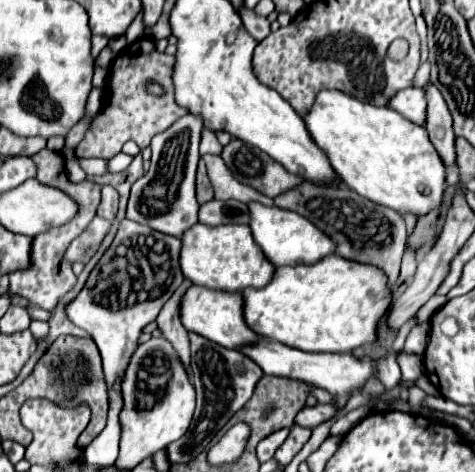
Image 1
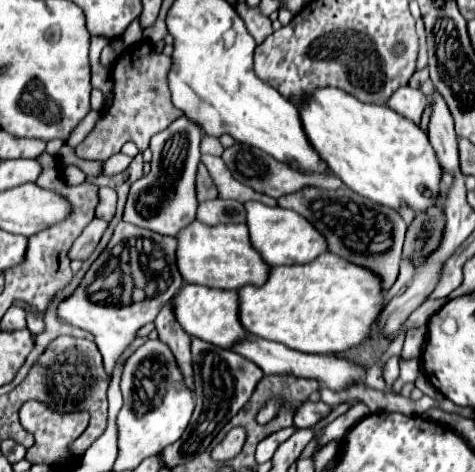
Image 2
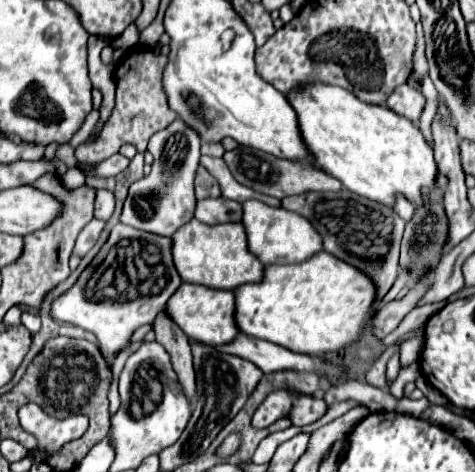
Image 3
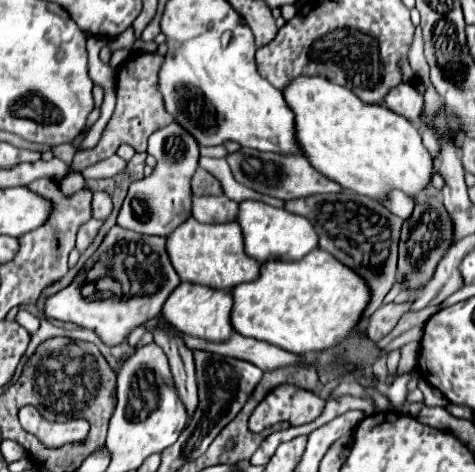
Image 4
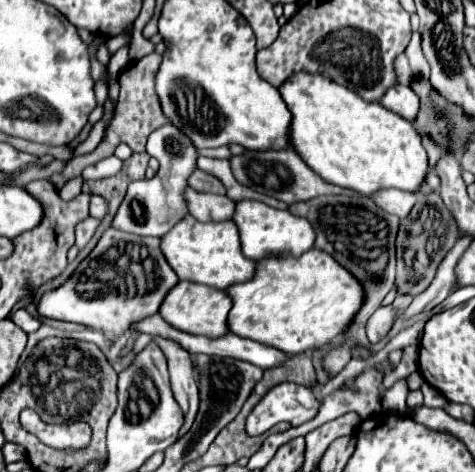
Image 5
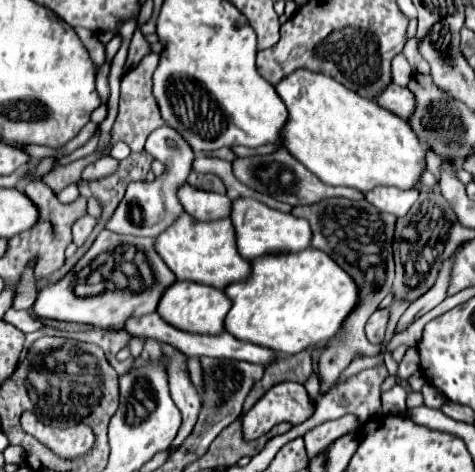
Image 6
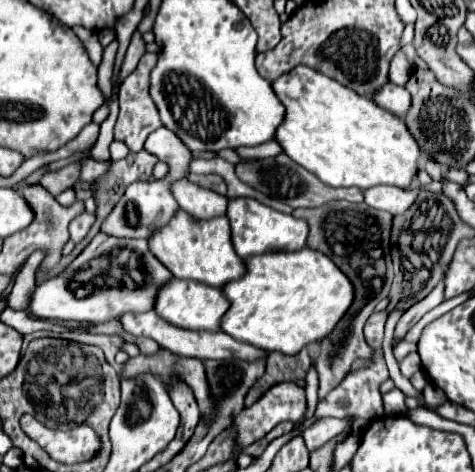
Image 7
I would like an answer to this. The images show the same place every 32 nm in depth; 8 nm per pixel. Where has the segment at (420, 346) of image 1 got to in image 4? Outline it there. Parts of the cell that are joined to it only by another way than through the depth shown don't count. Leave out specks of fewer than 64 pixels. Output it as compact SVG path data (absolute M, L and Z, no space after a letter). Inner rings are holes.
M408 342L400 348L402 356L400 356L400 366L398 366L398 374L408 372L416 366L418 362L418 352L420 352L420 342Z

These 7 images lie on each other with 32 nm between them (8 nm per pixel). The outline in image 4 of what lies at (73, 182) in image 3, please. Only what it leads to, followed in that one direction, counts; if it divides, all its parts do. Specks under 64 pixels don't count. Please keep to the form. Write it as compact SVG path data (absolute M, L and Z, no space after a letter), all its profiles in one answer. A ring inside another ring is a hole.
M68 172L60 182L60 188L64 194L72 194L72 192L80 190L82 186L84 186L84 176L80 172Z

